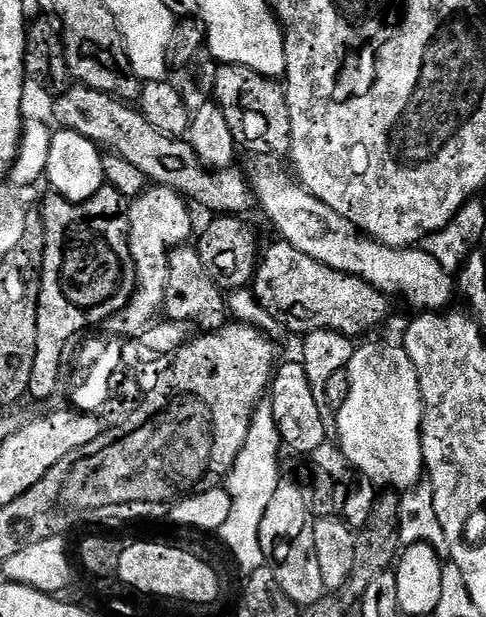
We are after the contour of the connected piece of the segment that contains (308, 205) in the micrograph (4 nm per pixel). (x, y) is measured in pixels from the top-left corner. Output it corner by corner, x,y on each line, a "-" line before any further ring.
260,167
250,175
250,191
260,202
264,215
276,226
276,231
283,242
294,245
294,249
302,249
306,257
314,257
314,261
322,261
330,265
330,269
338,269
342,273
350,273
384,292
389,297
404,295
404,299
416,313
440,313
449,306
454,295
453,276
421,249
405,249
387,247
370,239
356,230
356,226
346,221
330,205
318,201
299,182
287,179
280,171
271,171
268,167

